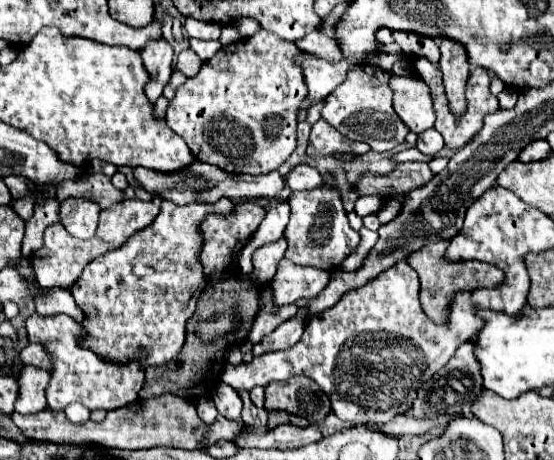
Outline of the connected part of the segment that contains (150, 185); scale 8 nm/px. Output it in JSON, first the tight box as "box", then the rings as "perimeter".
{"box":[133,160,285,206],"perimeter":[[[193,160],[193,166],[189,166],[189,170],[177,170],[177,174],[161,174],[157,170],[145,170],[143,166],[137,166],[133,168],[133,178],[149,194],[159,196],[163,200],[171,200],[179,206],[191,204],[191,202],[215,204],[219,198],[229,198],[233,204],[241,204],[241,202],[251,202],[255,198],[275,198],[285,188],[285,182],[279,172],[261,174],[261,176],[229,174],[219,166],[213,166],[201,160]]]}

